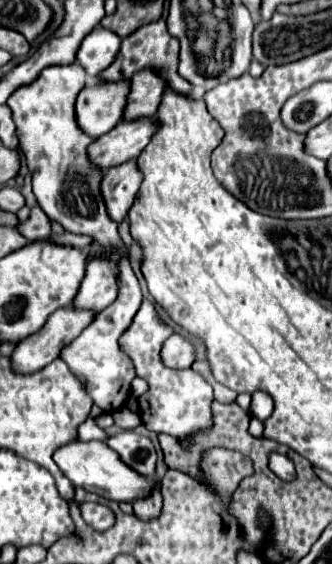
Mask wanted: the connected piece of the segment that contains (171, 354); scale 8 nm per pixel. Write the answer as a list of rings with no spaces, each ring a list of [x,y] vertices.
[[[171,335],[163,347],[163,363],[173,369],[187,369],[195,361],[195,347],[181,335]]]

